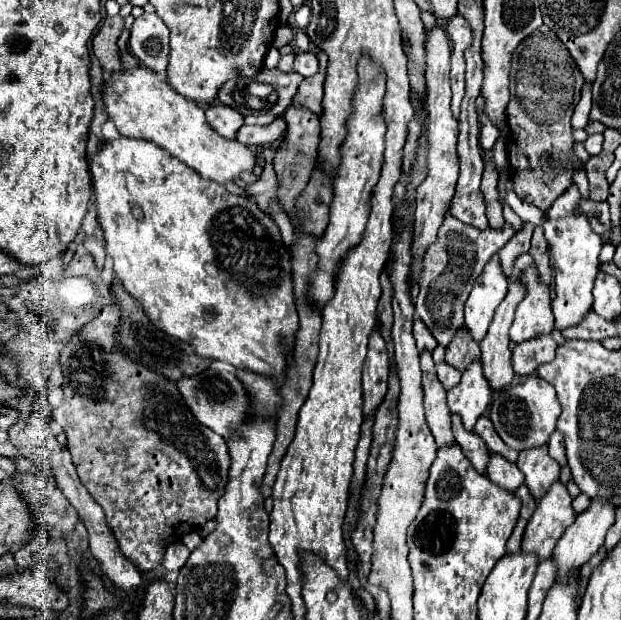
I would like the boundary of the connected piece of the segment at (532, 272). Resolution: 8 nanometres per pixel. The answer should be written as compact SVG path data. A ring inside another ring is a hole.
M535 265L523 271L523 283L527 285L527 297L519 303L509 329L509 339L513 343L523 343L553 331L549 289L539 281Z

